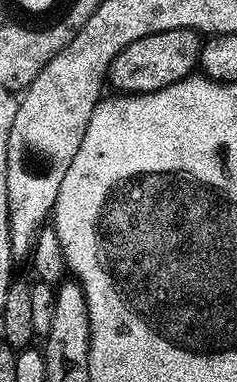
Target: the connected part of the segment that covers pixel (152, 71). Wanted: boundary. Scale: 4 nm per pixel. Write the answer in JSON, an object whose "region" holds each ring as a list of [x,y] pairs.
{"region":[[[192,29],[176,31],[160,31],[156,35],[144,35],[144,39],[136,39],[136,43],[128,43],[120,55],[110,64],[108,85],[114,91],[126,95],[151,93],[160,91],[180,79],[191,76],[199,68],[202,55],[202,41],[199,34]]]}

